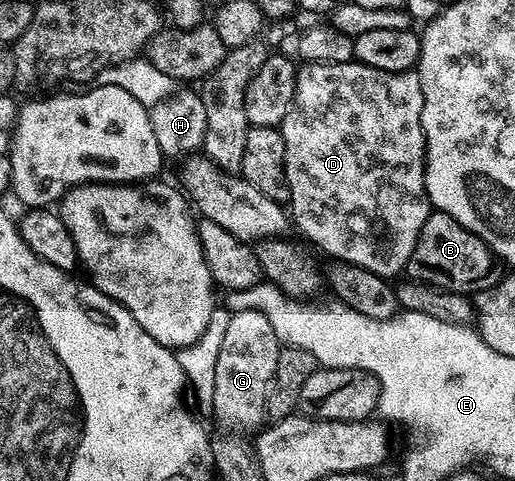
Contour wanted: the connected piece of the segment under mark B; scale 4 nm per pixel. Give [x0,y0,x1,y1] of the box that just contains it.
[405,210,494,296]

